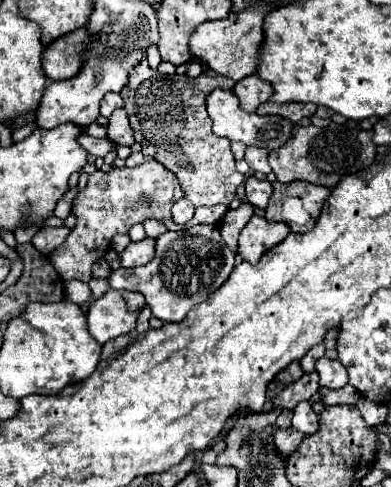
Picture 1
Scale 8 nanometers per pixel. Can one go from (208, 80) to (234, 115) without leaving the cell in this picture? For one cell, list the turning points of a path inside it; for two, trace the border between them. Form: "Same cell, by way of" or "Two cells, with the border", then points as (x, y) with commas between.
Two cells, with the border (230, 142), (229, 139), (224, 137), (217, 137), (217, 135), (213, 133), (212, 119), (209, 117), (207, 111), (207, 97), (216, 88), (233, 90)

